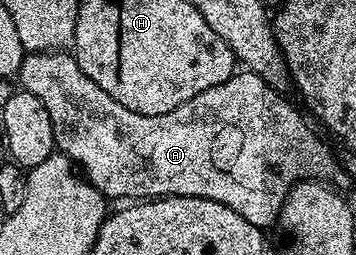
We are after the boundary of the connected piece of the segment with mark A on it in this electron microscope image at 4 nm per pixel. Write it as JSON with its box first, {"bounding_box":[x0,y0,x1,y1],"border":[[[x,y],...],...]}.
{"bounding_box":[19,52,339,228],"border":[[[69,52],[26,53],[21,65],[19,81],[21,81],[19,83],[20,89],[31,92],[43,100],[43,108],[47,108],[47,112],[51,116],[51,124],[53,125],[55,140],[57,141],[56,149],[60,153],[66,154],[79,167],[85,181],[89,182],[100,194],[104,194],[106,199],[109,200],[113,200],[113,198],[125,198],[121,200],[152,200],[154,198],[168,198],[171,194],[175,196],[191,196],[192,198],[206,198],[207,200],[215,200],[219,204],[227,204],[227,208],[239,212],[239,216],[243,216],[243,220],[251,220],[251,224],[269,228],[272,222],[274,225],[280,219],[281,208],[285,203],[285,198],[289,195],[291,187],[297,185],[298,182],[306,180],[333,184],[336,183],[337,170],[339,174],[339,162],[333,159],[333,154],[329,151],[328,144],[305,123],[306,115],[300,109],[297,111],[285,99],[286,95],[282,91],[271,89],[259,75],[252,74],[250,70],[242,69],[240,72],[234,72],[227,80],[223,80],[223,84],[215,84],[215,88],[207,88],[207,92],[199,92],[199,96],[191,96],[191,100],[179,104],[179,108],[175,108],[171,112],[163,112],[159,116],[143,116],[131,108],[123,108],[123,104],[119,104],[119,100],[111,100],[111,96],[107,96],[107,92],[103,92],[103,88],[99,88],[99,84],[95,84],[95,80],[91,80],[83,73],[79,68],[77,59]]]}

